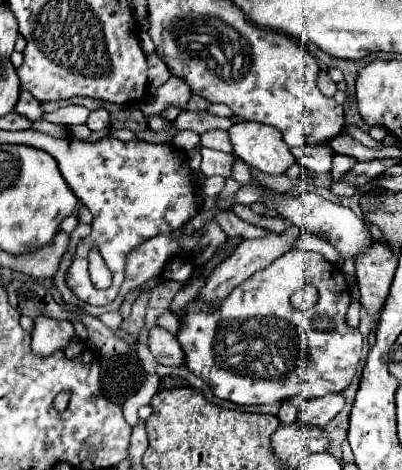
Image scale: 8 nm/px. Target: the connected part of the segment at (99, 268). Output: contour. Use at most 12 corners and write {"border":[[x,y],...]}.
{"border":[[97,248],[88,256],[89,273],[98,289],[112,283],[112,275]]}

